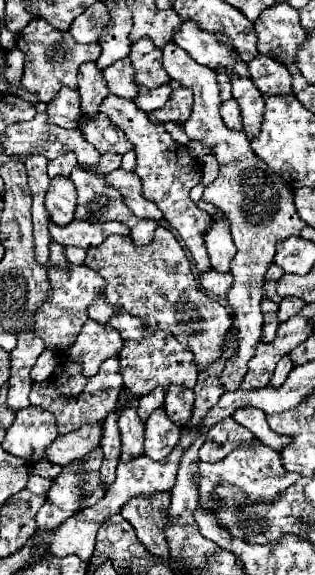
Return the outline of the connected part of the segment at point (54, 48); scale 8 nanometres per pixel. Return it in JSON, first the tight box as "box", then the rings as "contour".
{"box":[16,20,100,102],"contour":[[[30,20],[28,26],[16,36],[18,50],[24,52],[26,64],[24,64],[24,76],[22,86],[34,94],[40,102],[50,102],[60,88],[78,88],[76,76],[78,68],[84,62],[94,62],[100,56],[100,44],[78,44],[68,32],[60,32],[46,24],[44,20]]]}

